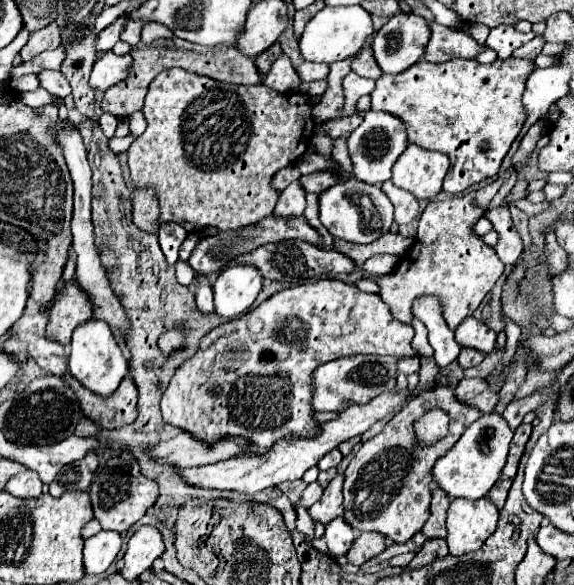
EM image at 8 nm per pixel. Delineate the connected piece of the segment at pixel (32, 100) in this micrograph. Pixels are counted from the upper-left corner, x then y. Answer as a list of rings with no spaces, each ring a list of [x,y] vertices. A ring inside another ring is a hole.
[[[39,87],[33,92],[23,92],[20,94],[19,99],[31,108],[39,108],[46,104],[54,104],[58,107],[58,115],[61,120],[67,119],[68,109],[65,106],[64,100],[55,97],[47,92],[42,87]]]

